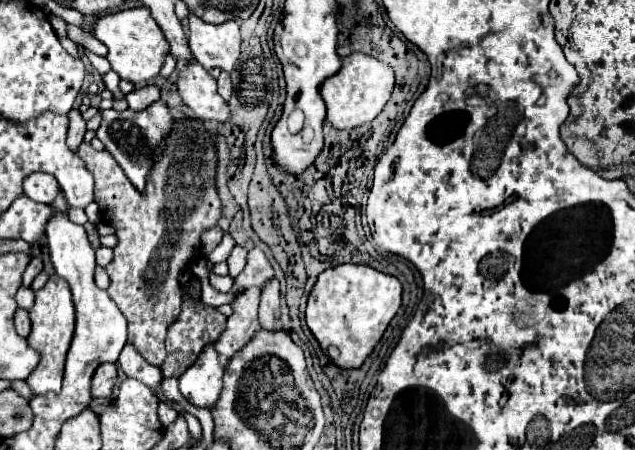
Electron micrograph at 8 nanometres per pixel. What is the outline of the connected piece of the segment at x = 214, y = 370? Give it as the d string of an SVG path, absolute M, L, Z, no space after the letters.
M210 343L202 349L198 365L192 365L182 373L180 393L196 407L212 407L222 391L222 373L224 367L218 361L218 351L214 349L214 343Z

